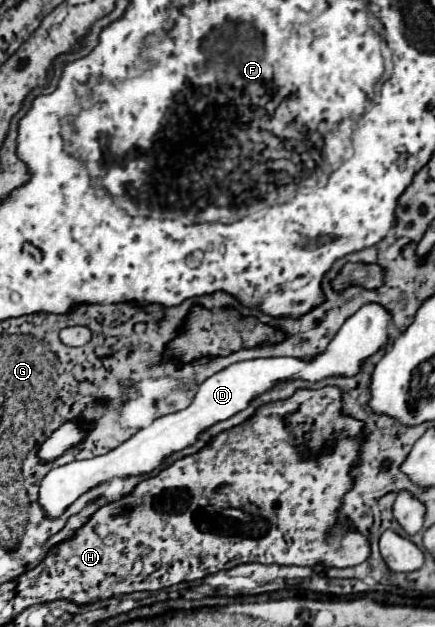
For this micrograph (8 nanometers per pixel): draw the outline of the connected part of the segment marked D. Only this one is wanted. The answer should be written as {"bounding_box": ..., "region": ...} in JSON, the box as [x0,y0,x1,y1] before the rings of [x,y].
{"bounding_box":[39,303,393,519],"region":[[[365,303],[355,315],[351,315],[343,327],[337,331],[337,335],[331,339],[327,349],[313,359],[297,359],[297,357],[267,357],[267,359],[249,359],[233,363],[219,373],[211,375],[201,383],[201,389],[197,391],[193,403],[177,413],[157,417],[149,427],[143,427],[137,431],[131,439],[127,439],[117,449],[109,451],[107,455],[85,459],[85,461],[71,461],[63,467],[53,467],[39,487],[39,505],[45,511],[47,519],[57,519],[75,499],[79,499],[89,489],[113,479],[113,477],[137,477],[137,475],[149,475],[153,469],[157,469],[167,457],[173,453],[197,443],[197,437],[203,435],[209,427],[213,427],[219,421],[225,421],[233,417],[235,413],[249,407],[249,403],[263,393],[277,387],[277,383],[285,381],[323,381],[325,377],[355,377],[363,363],[375,355],[381,347],[389,341],[389,325],[393,321],[393,315],[389,309],[385,309],[379,303]]]}

